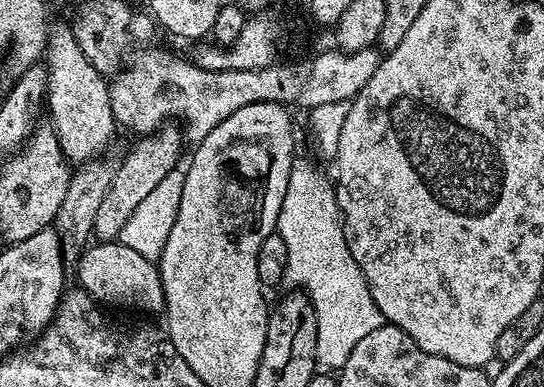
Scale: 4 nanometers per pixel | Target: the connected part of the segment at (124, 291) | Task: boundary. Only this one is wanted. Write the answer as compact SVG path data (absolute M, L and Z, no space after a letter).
M120 241L96 242L81 254L76 263L79 285L96 301L110 306L138 306L148 312L159 313L165 304L165 292L157 263Z

